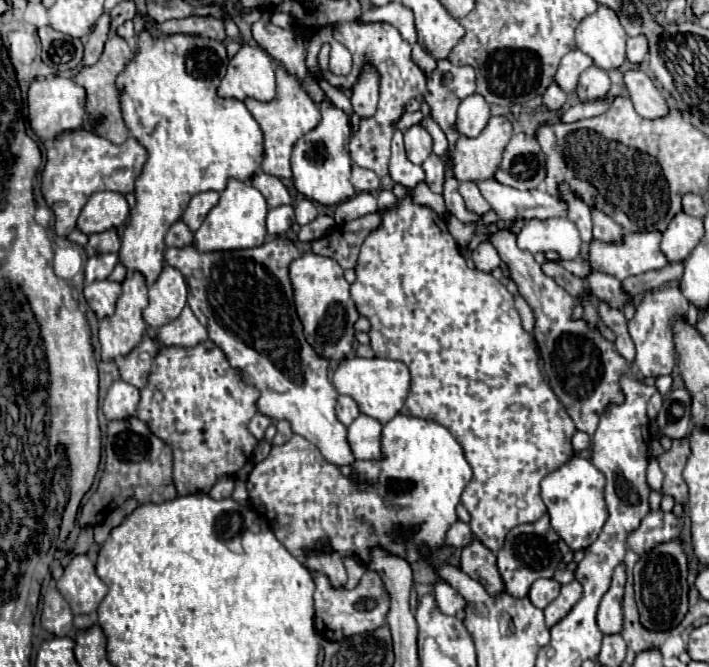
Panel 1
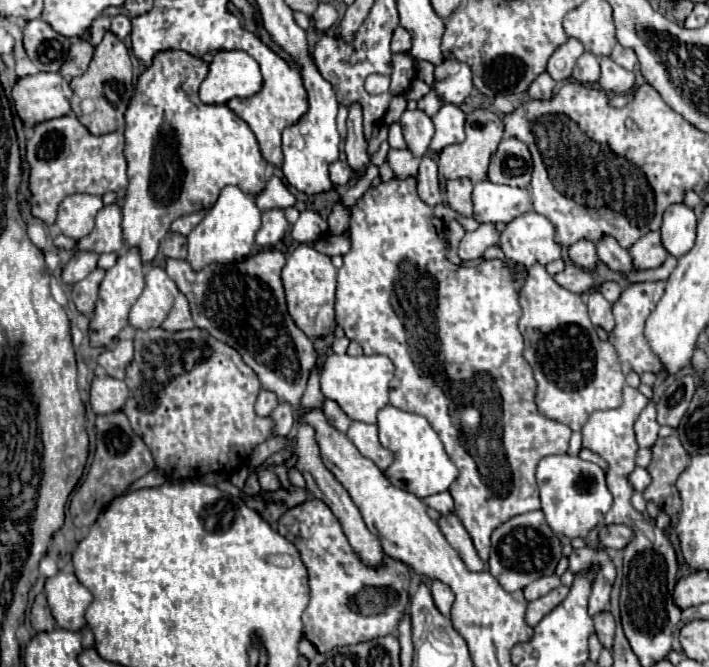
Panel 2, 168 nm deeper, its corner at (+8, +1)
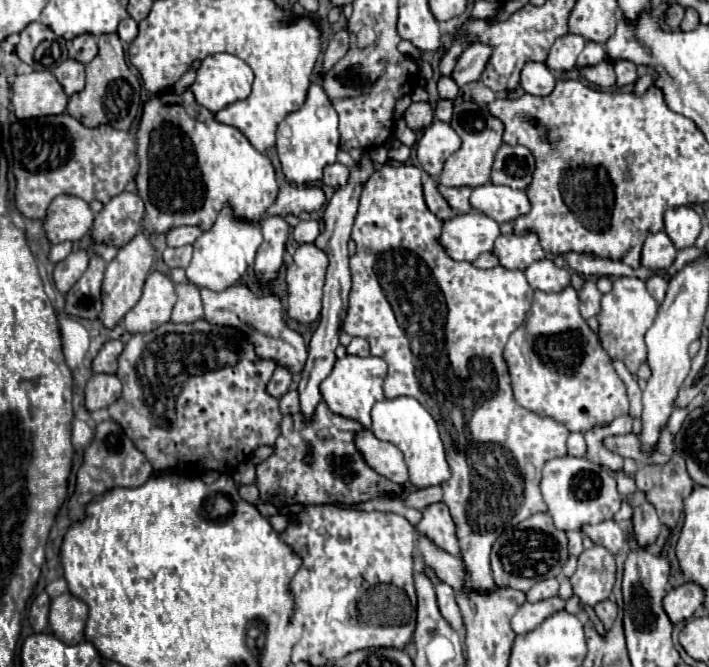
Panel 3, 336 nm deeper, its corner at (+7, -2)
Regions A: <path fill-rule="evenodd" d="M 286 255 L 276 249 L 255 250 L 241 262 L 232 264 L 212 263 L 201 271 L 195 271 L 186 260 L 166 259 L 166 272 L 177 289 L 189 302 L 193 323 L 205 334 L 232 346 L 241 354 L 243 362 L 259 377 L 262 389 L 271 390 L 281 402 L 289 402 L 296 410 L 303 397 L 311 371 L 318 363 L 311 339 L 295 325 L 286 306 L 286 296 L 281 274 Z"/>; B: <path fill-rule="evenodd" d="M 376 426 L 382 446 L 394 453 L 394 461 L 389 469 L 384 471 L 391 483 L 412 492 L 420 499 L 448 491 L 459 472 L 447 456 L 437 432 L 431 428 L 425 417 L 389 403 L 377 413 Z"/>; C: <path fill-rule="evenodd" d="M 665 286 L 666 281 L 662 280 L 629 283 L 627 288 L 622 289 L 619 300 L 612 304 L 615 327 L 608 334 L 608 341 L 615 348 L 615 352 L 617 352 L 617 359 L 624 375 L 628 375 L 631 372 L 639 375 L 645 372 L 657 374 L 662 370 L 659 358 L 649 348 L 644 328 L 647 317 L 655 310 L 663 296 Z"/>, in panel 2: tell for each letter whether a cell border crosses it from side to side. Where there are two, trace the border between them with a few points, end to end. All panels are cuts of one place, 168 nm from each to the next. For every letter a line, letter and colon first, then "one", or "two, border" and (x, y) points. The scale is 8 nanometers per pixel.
A: one
B: one
C: one

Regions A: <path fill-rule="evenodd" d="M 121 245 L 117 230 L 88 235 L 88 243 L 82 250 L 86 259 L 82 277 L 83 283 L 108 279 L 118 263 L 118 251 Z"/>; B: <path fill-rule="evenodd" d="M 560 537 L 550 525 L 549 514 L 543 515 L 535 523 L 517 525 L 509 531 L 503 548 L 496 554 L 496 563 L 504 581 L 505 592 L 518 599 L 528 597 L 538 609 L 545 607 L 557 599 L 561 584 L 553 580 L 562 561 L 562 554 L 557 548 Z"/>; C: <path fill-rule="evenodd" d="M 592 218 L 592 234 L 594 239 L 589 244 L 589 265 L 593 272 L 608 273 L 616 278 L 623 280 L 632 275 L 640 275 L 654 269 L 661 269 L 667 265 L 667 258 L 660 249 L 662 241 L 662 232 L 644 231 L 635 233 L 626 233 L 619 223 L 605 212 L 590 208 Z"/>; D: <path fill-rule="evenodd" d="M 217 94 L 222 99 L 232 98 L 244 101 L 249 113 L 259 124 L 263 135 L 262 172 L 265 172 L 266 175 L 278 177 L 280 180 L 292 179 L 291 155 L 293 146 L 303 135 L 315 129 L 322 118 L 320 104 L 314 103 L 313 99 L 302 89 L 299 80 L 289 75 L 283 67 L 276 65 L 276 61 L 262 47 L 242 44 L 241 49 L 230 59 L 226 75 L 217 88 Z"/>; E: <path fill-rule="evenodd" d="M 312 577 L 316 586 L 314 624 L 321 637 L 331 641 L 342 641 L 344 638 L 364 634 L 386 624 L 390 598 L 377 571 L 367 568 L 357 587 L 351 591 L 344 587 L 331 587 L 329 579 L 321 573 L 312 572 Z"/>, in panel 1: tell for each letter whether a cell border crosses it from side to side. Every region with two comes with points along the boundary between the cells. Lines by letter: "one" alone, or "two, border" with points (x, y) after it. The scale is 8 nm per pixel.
A: two, border (117, 254), (115, 252), (103, 252), (86, 257)
B: two, border (552, 578), (537, 578), (530, 585), (527, 592), (528, 596)
C: two, border (626, 233), (618, 242), (606, 242), (594, 238)
D: two, border (277, 65), (275, 67), (274, 96), (267, 102), (250, 97), (245, 101)
E: one

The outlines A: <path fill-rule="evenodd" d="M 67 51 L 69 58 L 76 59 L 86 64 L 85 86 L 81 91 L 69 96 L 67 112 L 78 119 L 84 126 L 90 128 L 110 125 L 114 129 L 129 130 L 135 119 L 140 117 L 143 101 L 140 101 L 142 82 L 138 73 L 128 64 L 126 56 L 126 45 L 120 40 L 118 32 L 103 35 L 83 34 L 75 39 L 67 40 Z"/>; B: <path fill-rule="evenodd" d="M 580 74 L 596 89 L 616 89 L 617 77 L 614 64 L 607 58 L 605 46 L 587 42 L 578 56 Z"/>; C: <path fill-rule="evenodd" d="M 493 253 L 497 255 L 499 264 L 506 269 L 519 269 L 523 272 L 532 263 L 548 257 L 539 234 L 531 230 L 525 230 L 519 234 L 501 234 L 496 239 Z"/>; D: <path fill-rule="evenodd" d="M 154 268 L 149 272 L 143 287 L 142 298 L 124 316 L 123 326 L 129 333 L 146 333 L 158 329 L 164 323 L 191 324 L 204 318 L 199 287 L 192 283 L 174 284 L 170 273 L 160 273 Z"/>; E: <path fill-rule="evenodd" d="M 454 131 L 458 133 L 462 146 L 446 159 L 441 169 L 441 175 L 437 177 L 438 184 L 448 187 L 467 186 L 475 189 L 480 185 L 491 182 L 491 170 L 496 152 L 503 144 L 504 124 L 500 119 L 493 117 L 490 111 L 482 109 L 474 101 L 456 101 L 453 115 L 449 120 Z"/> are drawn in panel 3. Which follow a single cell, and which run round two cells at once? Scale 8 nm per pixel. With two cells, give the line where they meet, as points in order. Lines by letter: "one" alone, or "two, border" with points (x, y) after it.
A: two, border (99, 36), (97, 39), (97, 52), (87, 64)
B: two, border (606, 58), (598, 64), (579, 69)
C: one
D: two, border (175, 284), (174, 288), (177, 299), (170, 313), (171, 321)
E: one

